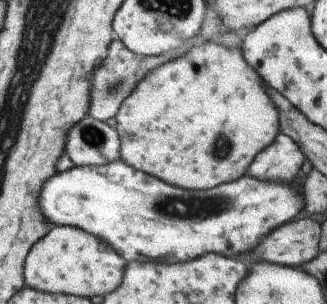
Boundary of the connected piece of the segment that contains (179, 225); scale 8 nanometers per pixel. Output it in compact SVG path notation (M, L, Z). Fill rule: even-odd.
M120 159L109 161L103 165L73 166L69 168L69 170L65 170L65 172L59 172L59 174L51 176L51 178L43 184L43 190L39 192L37 204L39 204L39 214L43 216L45 222L49 222L49 224L55 222L57 226L82 229L83 232L96 237L98 240L104 241L118 256L121 256L126 263L129 263L131 260L141 260L141 258L145 258L145 260L157 260L163 263L179 263L194 260L196 257L209 252L217 252L217 254L223 254L223 256L234 257L243 251L254 250L263 237L271 230L279 227L282 223L291 221L303 206L300 193L297 194L297 191L289 188L289 185L260 182L242 175L240 178L233 180L233 182L229 182L229 184L221 184L221 186L205 191L191 192L186 189L179 189L178 187L173 188L173 186L165 184L165 182L157 180L157 178L153 176L147 176L147 174L143 172L134 170L131 166L124 164Z

